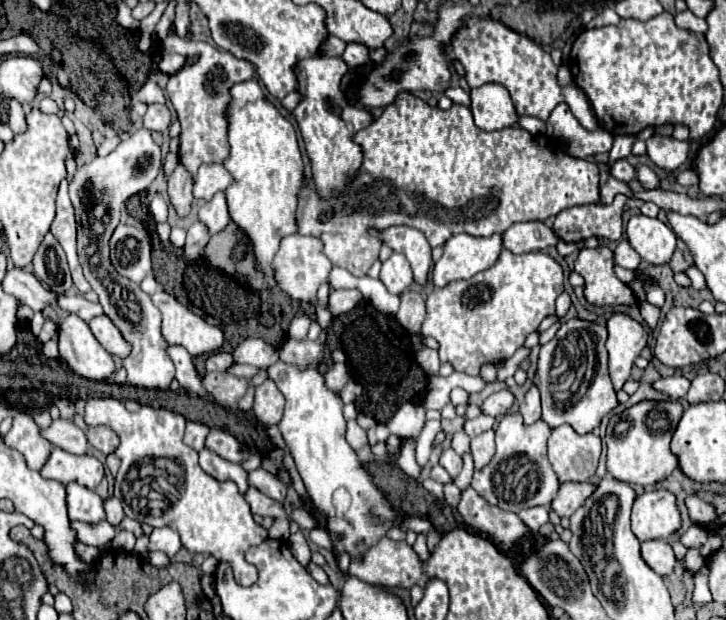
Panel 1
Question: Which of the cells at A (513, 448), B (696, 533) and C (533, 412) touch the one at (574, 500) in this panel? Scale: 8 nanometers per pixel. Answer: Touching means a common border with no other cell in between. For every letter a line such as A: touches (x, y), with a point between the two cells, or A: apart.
A: touches (554, 496)
B: apart
C: apart

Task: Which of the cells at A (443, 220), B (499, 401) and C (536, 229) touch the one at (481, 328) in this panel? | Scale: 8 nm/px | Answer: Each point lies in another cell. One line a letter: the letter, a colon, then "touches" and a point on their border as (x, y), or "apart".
A: apart
B: apart
C: touches (522, 252)

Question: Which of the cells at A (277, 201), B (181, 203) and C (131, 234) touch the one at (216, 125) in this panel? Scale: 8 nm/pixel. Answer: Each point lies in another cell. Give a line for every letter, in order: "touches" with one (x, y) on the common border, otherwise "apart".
A: touches (226, 116)
B: touches (185, 168)
C: apart

